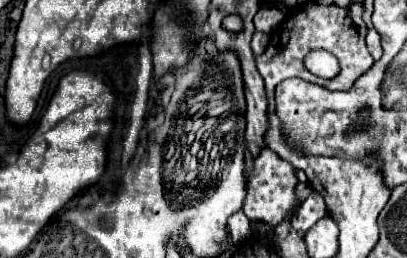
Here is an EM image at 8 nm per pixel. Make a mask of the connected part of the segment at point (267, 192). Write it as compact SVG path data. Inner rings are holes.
M268 148L262 150L260 158L254 160L254 166L252 166L252 172L248 178L248 194L244 198L242 212L252 222L264 222L268 226L278 226L298 202L296 184L298 184L296 168L290 162L282 160L276 152L268 150Z

